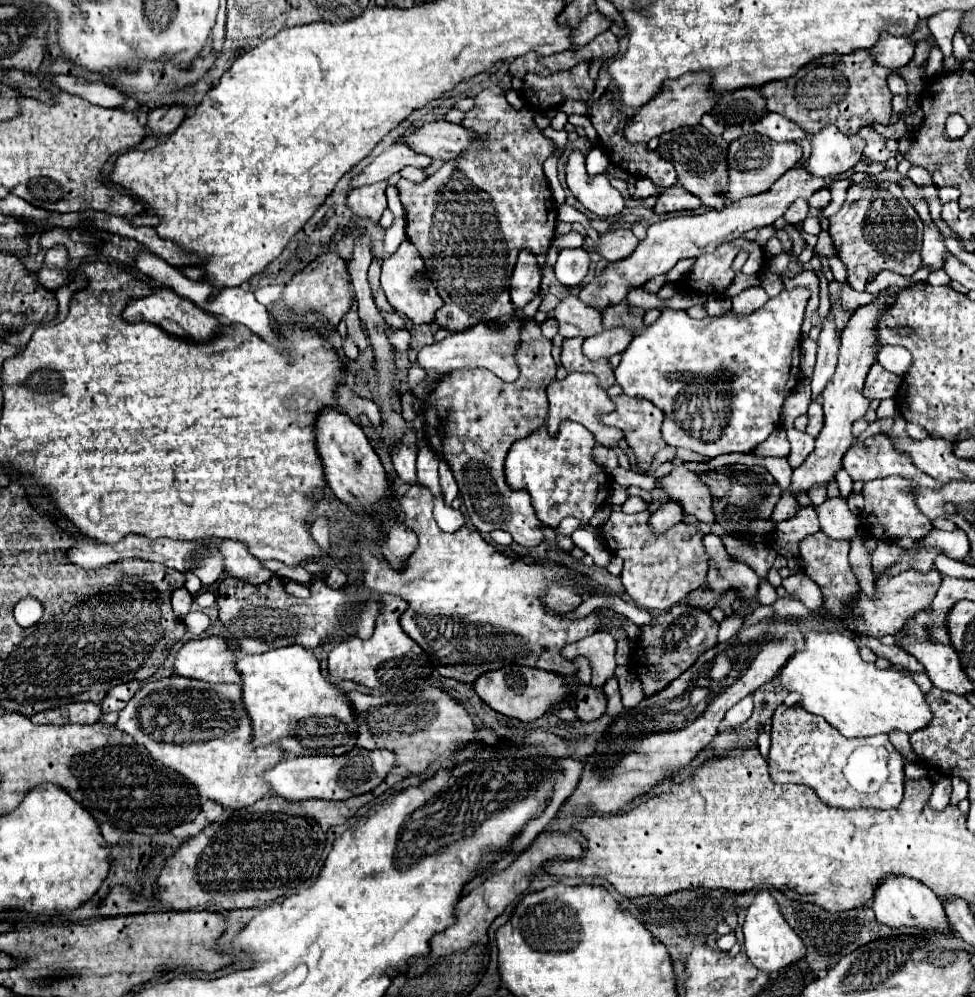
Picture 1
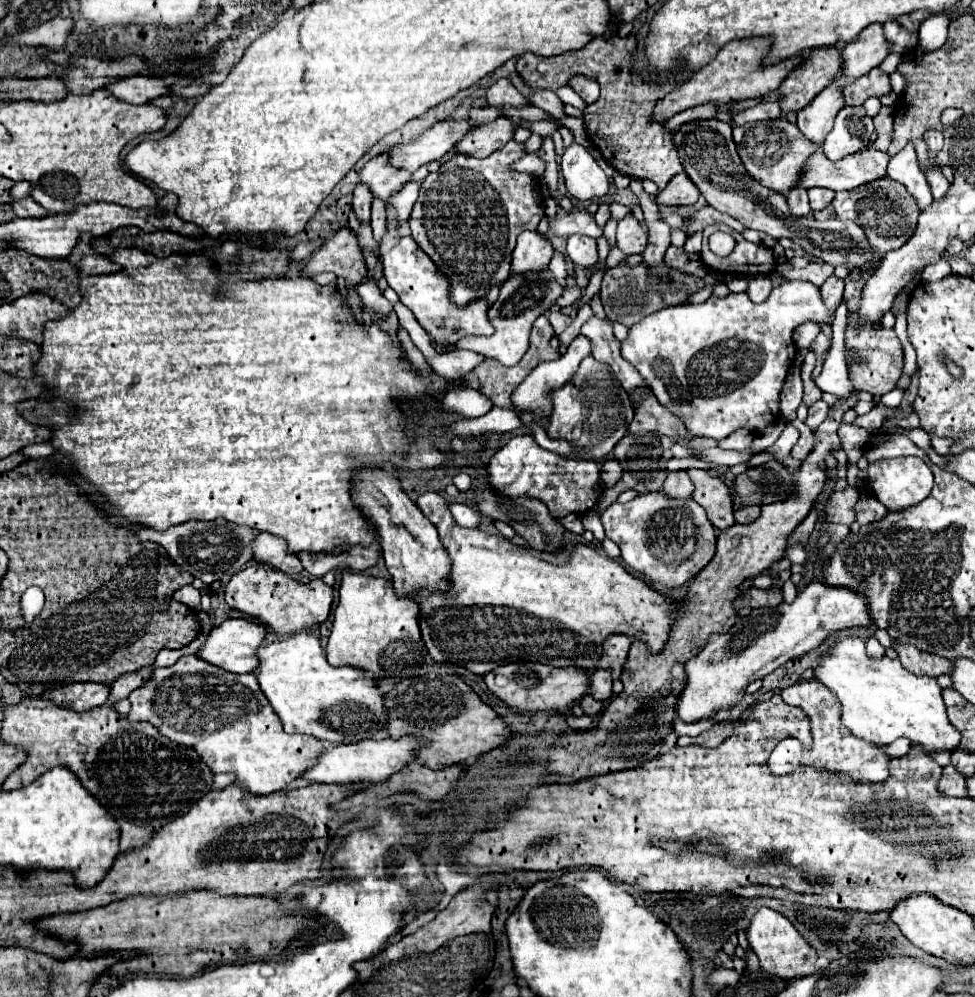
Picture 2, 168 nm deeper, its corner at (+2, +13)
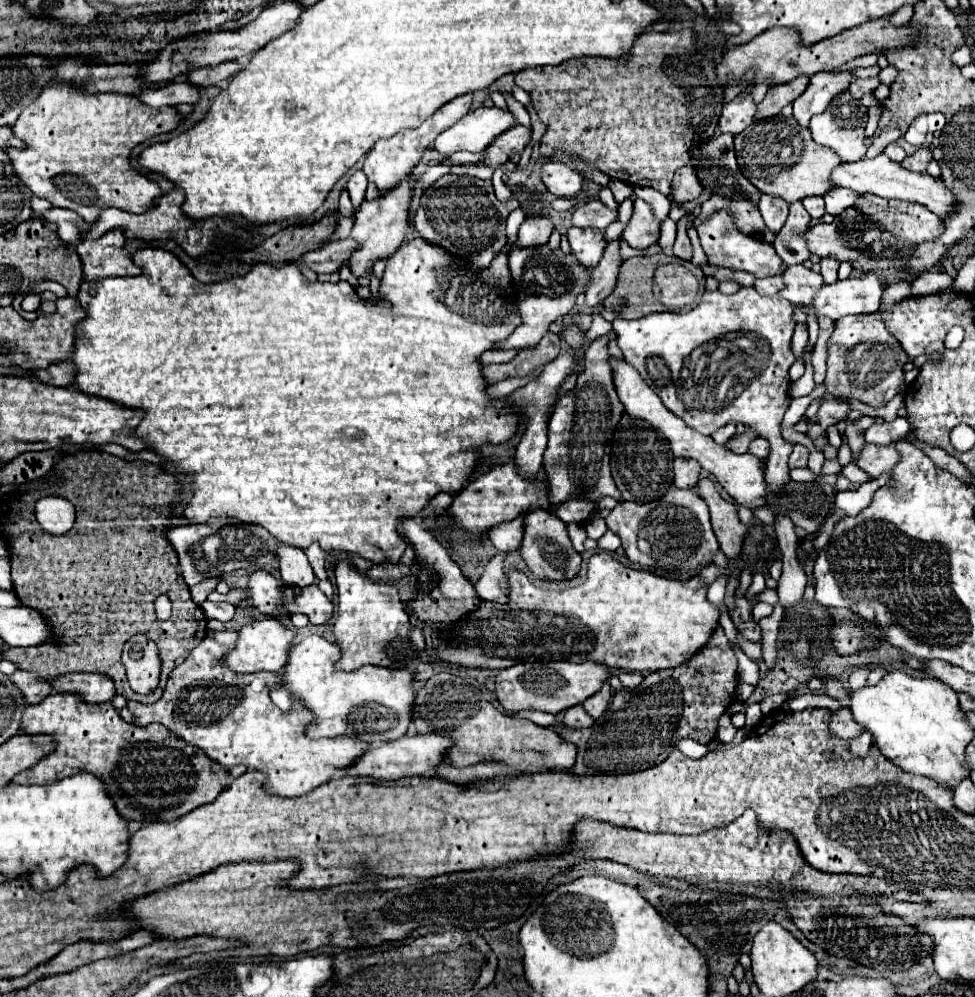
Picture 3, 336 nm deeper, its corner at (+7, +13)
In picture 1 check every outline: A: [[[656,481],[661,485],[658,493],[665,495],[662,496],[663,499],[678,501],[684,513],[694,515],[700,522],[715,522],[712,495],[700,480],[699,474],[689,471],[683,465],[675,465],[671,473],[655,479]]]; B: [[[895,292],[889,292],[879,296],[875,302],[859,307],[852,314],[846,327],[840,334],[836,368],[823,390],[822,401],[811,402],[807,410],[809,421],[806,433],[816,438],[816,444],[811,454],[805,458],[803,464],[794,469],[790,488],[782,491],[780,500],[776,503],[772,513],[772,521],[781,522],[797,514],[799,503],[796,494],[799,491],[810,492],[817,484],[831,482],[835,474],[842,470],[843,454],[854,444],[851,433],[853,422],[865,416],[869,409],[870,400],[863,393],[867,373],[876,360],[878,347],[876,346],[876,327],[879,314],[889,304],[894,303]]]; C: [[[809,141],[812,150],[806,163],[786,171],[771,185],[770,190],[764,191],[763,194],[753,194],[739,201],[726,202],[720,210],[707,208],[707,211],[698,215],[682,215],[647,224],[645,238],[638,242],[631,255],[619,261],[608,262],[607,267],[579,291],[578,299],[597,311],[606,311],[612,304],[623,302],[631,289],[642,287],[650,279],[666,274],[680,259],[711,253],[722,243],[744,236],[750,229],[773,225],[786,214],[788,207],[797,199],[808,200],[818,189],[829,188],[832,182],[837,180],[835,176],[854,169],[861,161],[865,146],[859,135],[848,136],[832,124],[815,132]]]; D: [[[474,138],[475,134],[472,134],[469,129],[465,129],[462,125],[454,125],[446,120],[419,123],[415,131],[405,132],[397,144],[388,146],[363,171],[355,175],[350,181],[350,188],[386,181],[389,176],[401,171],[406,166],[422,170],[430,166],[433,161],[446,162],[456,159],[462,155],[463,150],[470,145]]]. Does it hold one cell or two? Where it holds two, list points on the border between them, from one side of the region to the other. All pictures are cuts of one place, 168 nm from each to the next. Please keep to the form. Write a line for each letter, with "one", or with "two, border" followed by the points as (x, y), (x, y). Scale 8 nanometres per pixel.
A: one
B: two, border (821, 403), (823, 424), (816, 438)
C: two, border (805, 163), (805, 169), (810, 174), (819, 177), (834, 177)
D: two, border (399, 142), (406, 143), (415, 151), (426, 154), (434, 160)

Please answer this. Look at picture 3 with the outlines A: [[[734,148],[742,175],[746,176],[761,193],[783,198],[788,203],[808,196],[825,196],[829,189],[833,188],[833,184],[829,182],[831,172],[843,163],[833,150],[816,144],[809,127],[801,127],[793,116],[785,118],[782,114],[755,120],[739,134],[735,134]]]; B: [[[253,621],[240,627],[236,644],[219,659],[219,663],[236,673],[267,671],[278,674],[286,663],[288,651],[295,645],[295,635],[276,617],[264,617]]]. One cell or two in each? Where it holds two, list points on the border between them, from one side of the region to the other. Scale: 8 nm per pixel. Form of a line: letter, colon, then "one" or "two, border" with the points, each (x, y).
A: one
B: one

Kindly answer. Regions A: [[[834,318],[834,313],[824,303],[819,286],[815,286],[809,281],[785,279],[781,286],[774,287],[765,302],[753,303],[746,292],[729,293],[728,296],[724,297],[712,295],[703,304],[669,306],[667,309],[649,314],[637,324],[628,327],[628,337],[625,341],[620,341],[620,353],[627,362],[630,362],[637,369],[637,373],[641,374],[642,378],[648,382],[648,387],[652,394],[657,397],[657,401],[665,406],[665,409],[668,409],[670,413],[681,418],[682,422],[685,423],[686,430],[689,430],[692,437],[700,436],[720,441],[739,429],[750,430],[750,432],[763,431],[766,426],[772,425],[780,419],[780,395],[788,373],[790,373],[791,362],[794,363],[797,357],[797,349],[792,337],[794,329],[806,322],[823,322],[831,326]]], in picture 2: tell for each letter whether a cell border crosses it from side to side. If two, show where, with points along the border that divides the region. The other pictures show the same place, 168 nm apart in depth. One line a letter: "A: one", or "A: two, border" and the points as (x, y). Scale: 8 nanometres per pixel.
A: one

